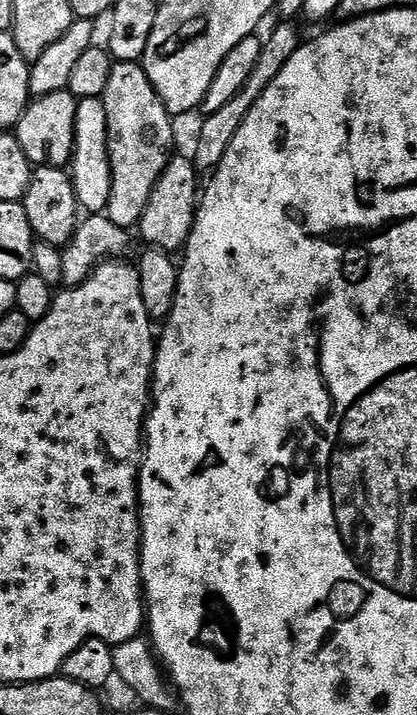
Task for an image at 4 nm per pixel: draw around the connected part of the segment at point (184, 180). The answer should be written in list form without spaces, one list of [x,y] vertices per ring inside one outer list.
[[[181,154],[173,155],[171,162],[166,166],[150,202],[146,206],[146,214],[142,214],[138,225],[138,236],[145,240],[148,248],[158,248],[161,252],[169,254],[179,253],[188,247],[188,239],[196,221],[198,197],[202,192],[202,180],[196,177],[198,168],[191,159],[188,160]]]

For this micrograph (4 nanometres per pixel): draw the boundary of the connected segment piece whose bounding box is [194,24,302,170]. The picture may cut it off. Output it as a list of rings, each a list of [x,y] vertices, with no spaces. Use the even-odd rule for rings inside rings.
[[[292,24],[278,25],[273,30],[272,37],[263,41],[258,62],[243,90],[222,110],[209,112],[203,117],[204,125],[200,128],[200,141],[196,144],[196,156],[194,155],[195,163],[201,169],[215,170],[220,165],[230,142],[234,142],[234,134],[238,134],[238,126],[242,126],[242,122],[246,122],[246,114],[250,114],[250,110],[254,110],[254,102],[258,102],[258,98],[262,98],[262,94],[266,94],[266,86],[270,86],[270,82],[274,82],[278,78],[278,74],[282,74],[282,66],[286,66],[286,62],[290,62],[290,58],[300,48],[301,43],[300,32]]]

